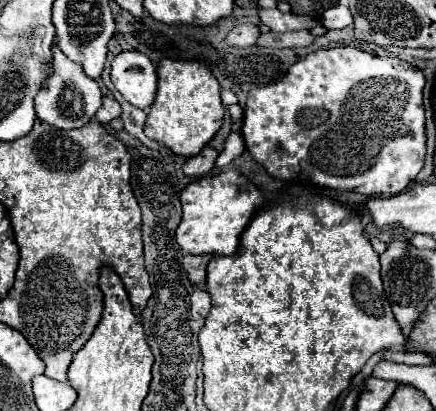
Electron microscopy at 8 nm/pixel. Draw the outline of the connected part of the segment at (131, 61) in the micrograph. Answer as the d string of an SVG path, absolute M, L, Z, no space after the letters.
M122 51L112 59L112 83L120 95L138 109L154 103L158 89L156 65L140 51Z

